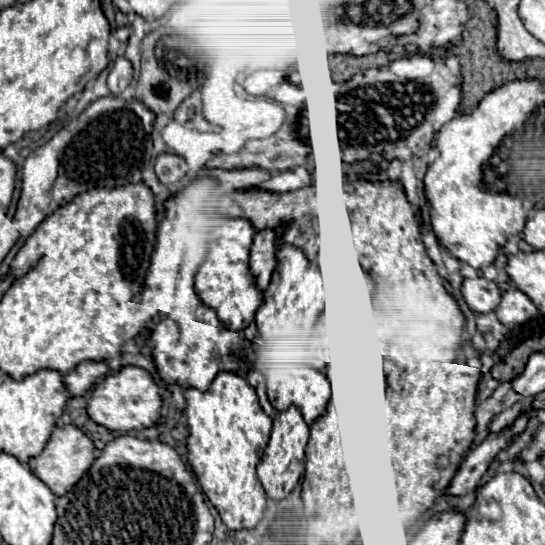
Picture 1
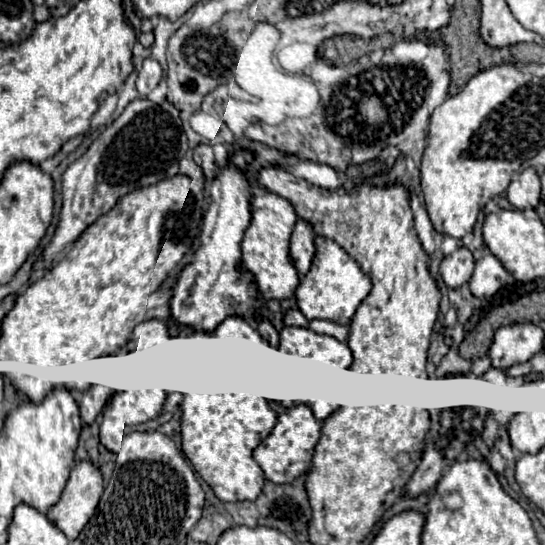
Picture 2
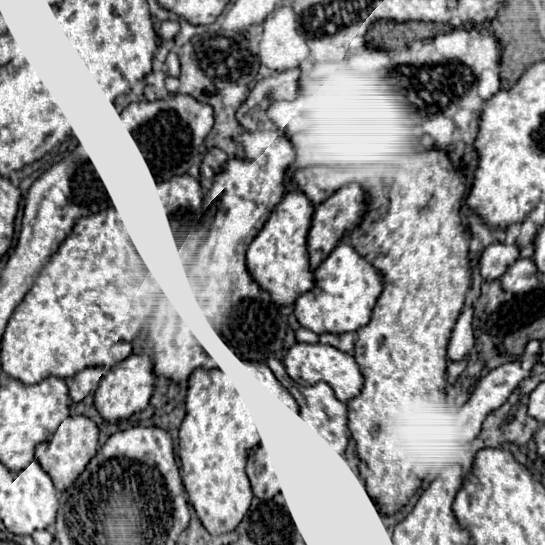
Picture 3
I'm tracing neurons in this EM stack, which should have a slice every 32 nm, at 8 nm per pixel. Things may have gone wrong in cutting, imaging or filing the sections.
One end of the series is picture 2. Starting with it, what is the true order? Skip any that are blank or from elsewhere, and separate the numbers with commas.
2, 1, 3

